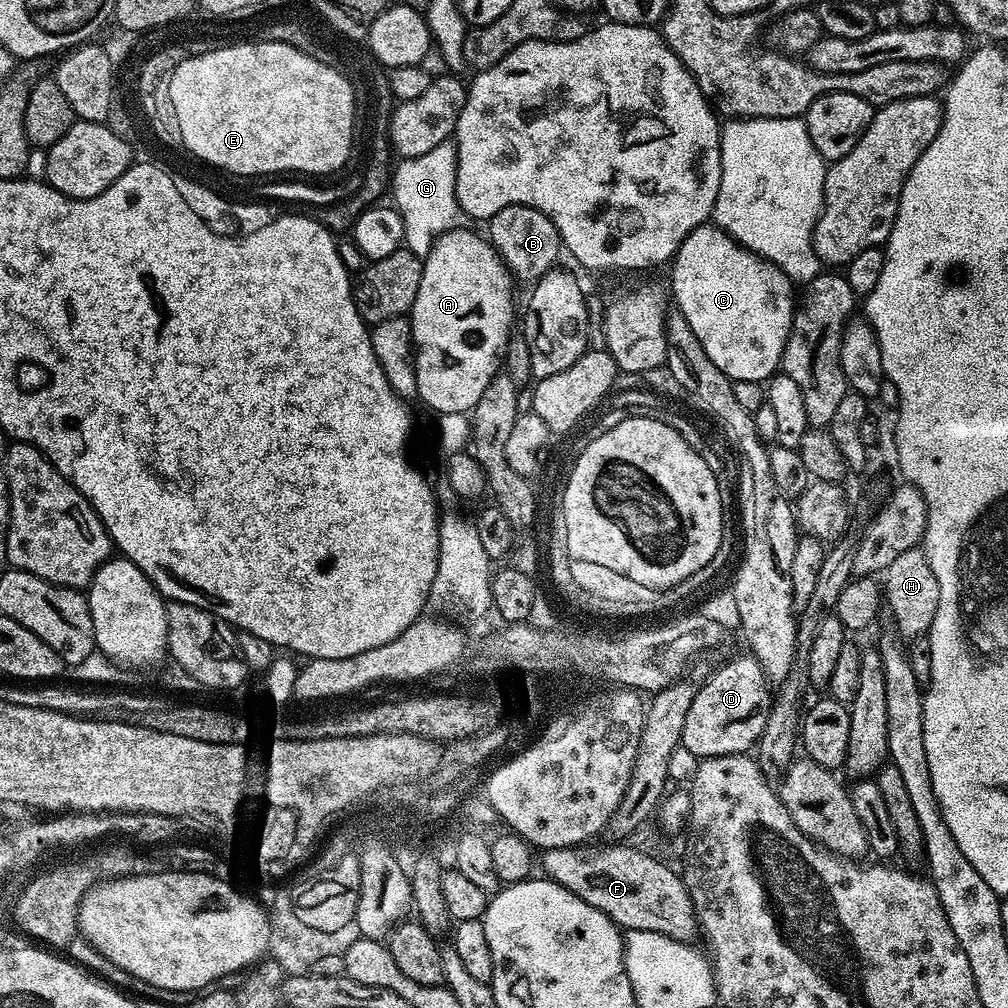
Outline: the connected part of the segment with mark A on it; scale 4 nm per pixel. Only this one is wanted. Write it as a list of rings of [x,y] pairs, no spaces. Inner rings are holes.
[[[457,226],[442,233],[432,243],[428,255],[423,257],[422,282],[418,286],[418,298],[414,298],[410,313],[416,362],[416,396],[424,399],[436,414],[471,413],[478,398],[482,398],[482,390],[486,390],[486,386],[490,386],[490,382],[501,371],[508,342],[514,335],[514,277],[496,249],[481,233],[480,236],[476,232],[467,232],[463,226]]]

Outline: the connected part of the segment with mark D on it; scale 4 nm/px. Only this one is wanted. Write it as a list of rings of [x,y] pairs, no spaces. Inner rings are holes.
[[[744,654],[724,664],[708,681],[696,689],[694,702],[686,713],[680,743],[683,751],[695,758],[709,756],[738,756],[755,749],[773,704],[770,683],[762,666],[751,654]]]

